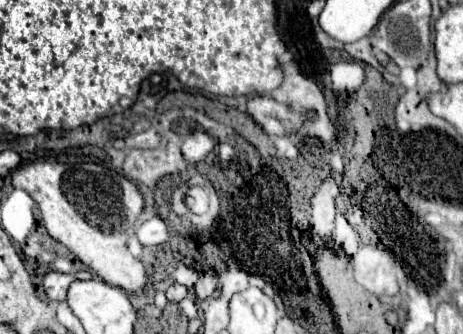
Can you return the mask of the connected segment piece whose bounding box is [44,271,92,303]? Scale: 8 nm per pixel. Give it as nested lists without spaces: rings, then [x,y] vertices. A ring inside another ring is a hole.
[[[50,271],[46,273],[44,277],[44,289],[46,289],[46,295],[58,303],[66,301],[66,293],[68,293],[68,287],[72,285],[72,281],[80,279],[80,281],[86,281],[90,279],[92,275],[82,271],[82,273],[72,273],[72,275],[62,275],[62,273],[56,273],[56,271]]]

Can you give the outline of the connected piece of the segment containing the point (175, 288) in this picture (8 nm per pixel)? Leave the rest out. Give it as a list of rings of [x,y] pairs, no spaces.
[[[174,283],[174,285],[170,285],[168,287],[168,291],[166,291],[166,297],[168,297],[168,301],[172,301],[172,303],[180,303],[184,297],[186,297],[186,287],[184,285],[178,285],[178,283]]]

